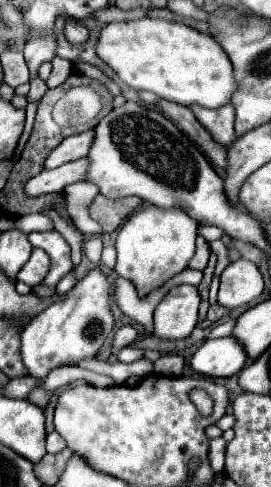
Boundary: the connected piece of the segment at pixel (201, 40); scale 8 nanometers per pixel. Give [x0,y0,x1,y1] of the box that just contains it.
[95,18,237,108]

